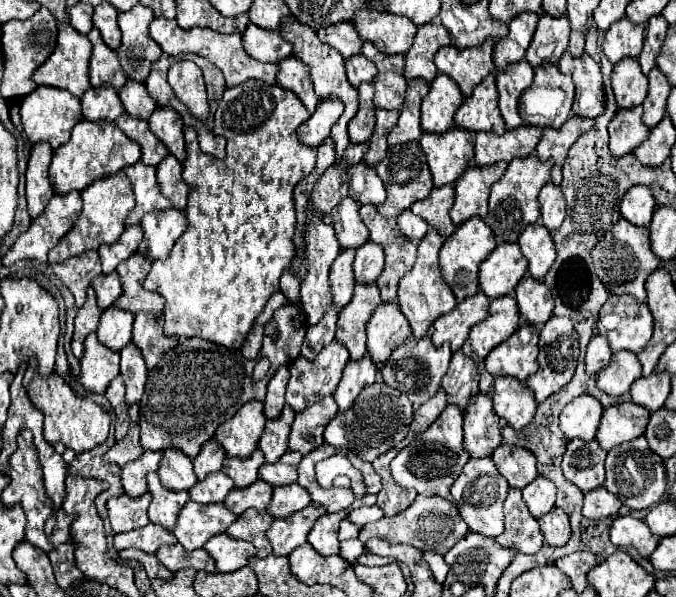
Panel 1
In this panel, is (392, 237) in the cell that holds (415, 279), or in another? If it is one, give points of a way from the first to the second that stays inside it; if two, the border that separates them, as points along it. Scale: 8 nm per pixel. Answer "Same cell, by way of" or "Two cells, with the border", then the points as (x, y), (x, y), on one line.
Two cells, with the border (397, 303), (398, 282), (400, 281), (400, 278), (402, 278), (402, 276), (406, 274), (406, 272), (409, 272), (414, 267), (417, 258), (416, 243)

